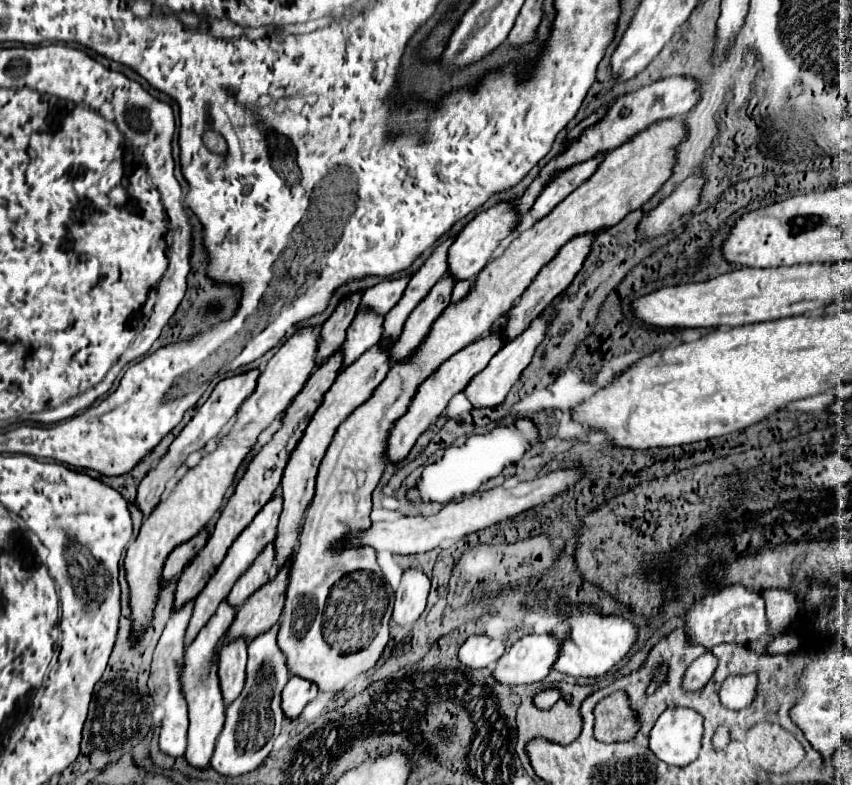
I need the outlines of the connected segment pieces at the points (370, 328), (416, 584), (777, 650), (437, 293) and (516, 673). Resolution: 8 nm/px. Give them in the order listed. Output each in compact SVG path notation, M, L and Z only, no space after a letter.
M363 311L353 319L353 323L347 329L347 337L341 345L343 369L347 369L351 361L357 361L365 353L365 349L371 349L371 345L379 343L381 325L383 325L383 315L375 315L369 311Z
M409 567L403 571L401 585L395 591L395 609L393 609L393 621L397 625L411 625L419 619L427 605L429 595L429 577L415 567Z
M784 635L775 639L771 645L769 645L769 654L784 654L795 651L801 647L801 641L796 635Z
M443 277L429 291L429 295L413 309L413 313L409 315L409 319L403 327L401 337L391 347L391 365L411 357L411 353L415 353L415 347L419 343L423 343L427 329L431 329L431 325L435 323L435 317L439 317L439 313L443 313L443 309L449 305L453 285L455 283L453 283L451 277Z
M551 633L519 639L497 663L495 679L507 685L529 685L543 681L559 659L559 639Z

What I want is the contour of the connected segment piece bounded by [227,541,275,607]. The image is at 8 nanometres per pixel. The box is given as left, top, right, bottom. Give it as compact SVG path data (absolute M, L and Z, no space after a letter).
M271 541L271 545L267 545L267 549L259 553L255 565L251 565L251 569L247 569L247 573L243 573L239 581L235 581L235 589L231 589L227 601L235 607L241 607L251 593L255 593L261 585L269 581L273 571L275 571L275 543Z

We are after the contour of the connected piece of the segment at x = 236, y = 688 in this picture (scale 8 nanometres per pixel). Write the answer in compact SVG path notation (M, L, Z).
M247 639L227 641L219 653L219 679L223 689L223 699L231 703L243 689L245 683L245 663L247 663Z

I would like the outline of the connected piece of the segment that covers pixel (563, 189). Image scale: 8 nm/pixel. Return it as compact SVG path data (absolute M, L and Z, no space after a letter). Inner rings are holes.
M595 157L595 159L589 159L585 163L579 163L579 165L573 165L571 169L559 173L543 191L541 195L537 197L535 205L531 207L529 215L539 221L539 217L545 217L547 213L551 213L551 209L555 205L559 205L571 191L575 191L581 183L585 183L597 169L597 165L601 163L603 157Z

